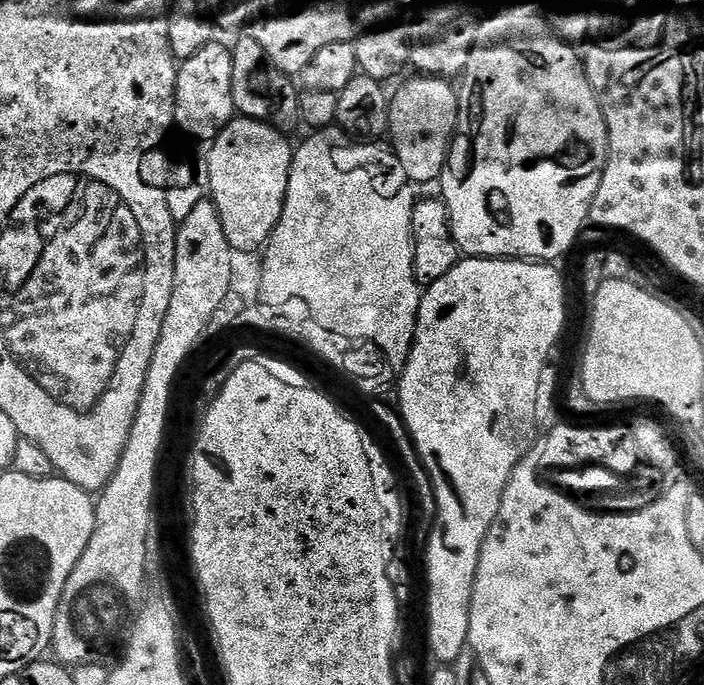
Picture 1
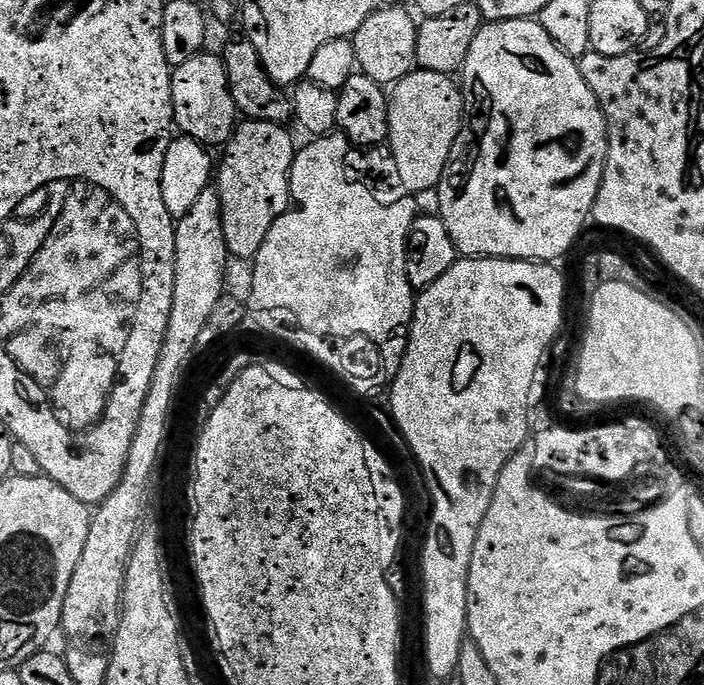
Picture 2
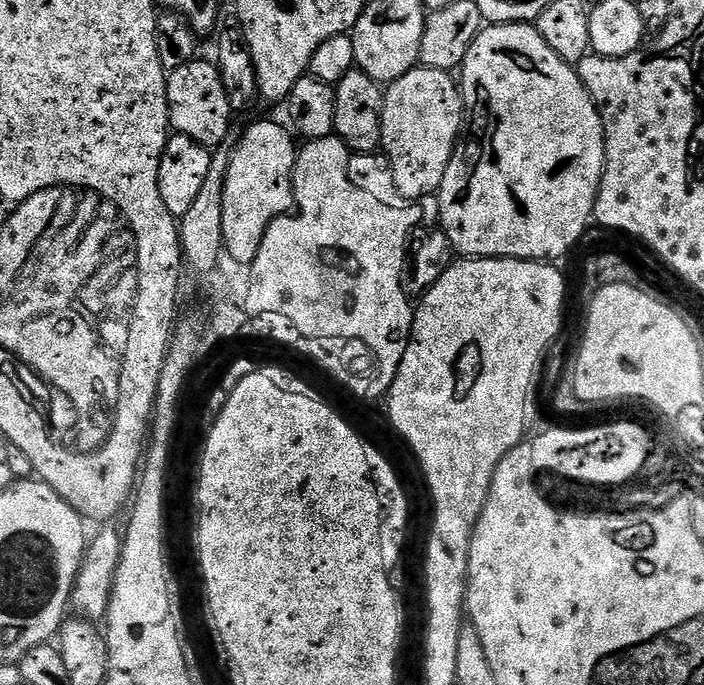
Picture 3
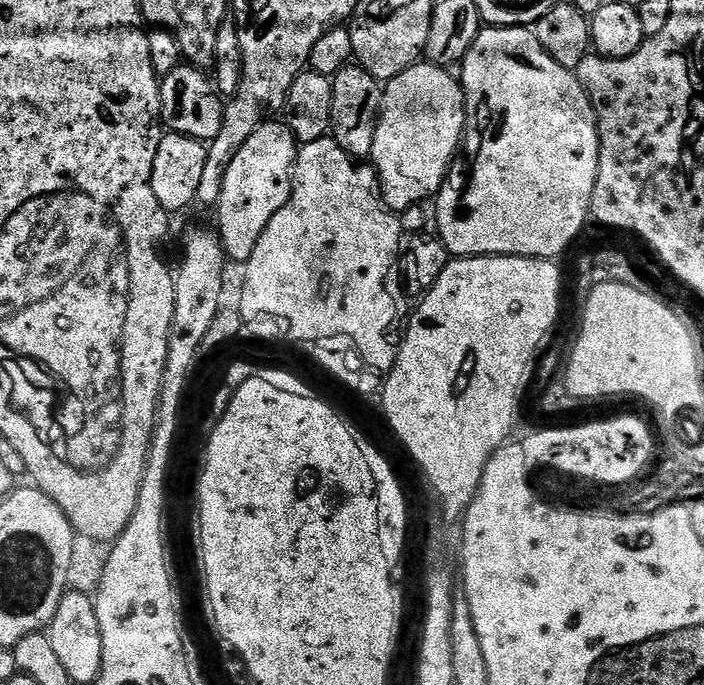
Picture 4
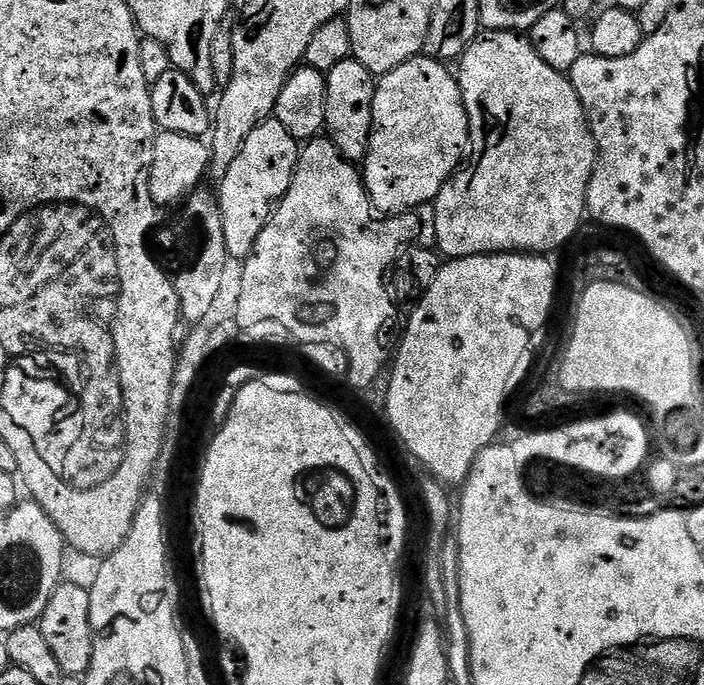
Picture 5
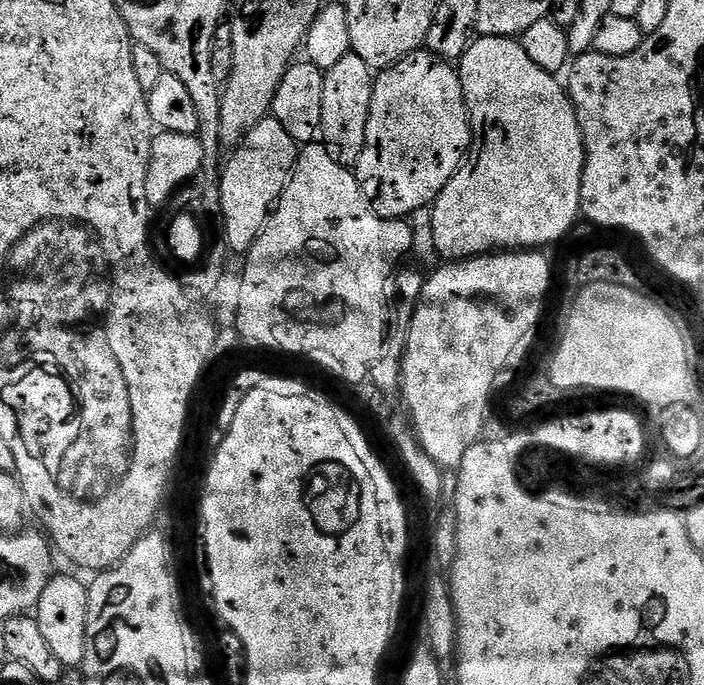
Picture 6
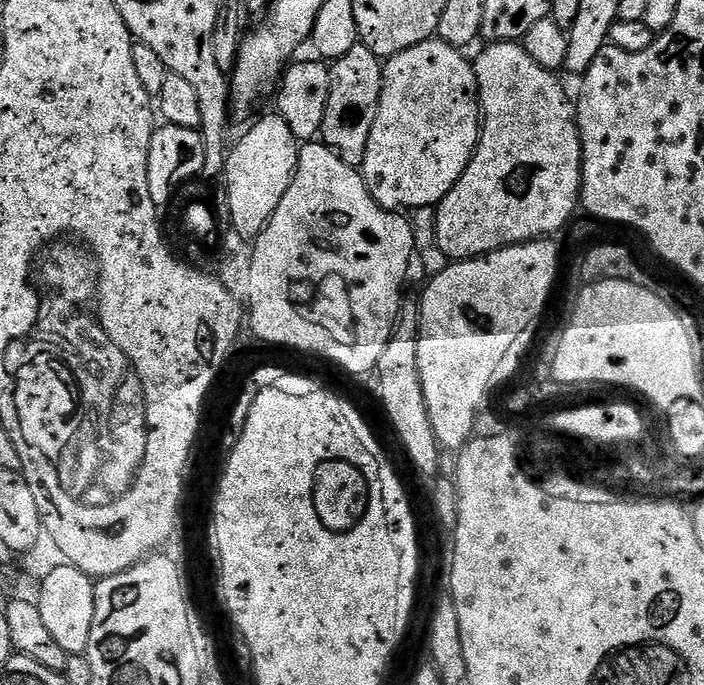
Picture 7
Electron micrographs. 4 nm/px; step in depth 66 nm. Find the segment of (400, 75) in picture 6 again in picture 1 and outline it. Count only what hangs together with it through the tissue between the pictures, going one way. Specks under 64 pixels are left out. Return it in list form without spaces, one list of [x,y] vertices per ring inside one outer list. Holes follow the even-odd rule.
[[[417,75],[416,80],[408,80],[396,96],[391,97],[388,109],[388,136],[390,147],[402,162],[409,181],[413,185],[439,181],[440,172],[448,161],[448,150],[456,134],[460,118],[460,101],[457,89],[451,88],[449,81],[434,76]]]

